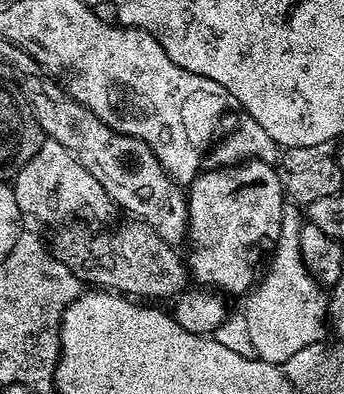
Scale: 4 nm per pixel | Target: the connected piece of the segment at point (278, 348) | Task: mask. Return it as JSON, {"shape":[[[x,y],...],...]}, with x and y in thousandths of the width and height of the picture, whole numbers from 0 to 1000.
{"shape":[[[834,523],[820,538],[808,619],[782,650],[767,695],[709,759],[715,782],[703,789],[703,810],[715,817],[724,888],[770,921],[837,916],[849,896],[872,896],[872,886],[895,886],[895,876],[939,868],[953,850],[951,741],[901,695],[872,642],[872,581],[881,563],[881,538],[863,523]]]}

